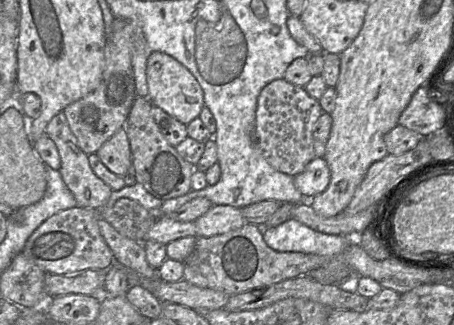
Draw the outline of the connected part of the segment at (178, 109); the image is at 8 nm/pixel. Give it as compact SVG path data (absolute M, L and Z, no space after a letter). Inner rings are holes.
M152 52L147 60L146 77L148 99L154 106L161 108L185 125L199 117L204 107L202 87L193 74L175 58L163 52Z

